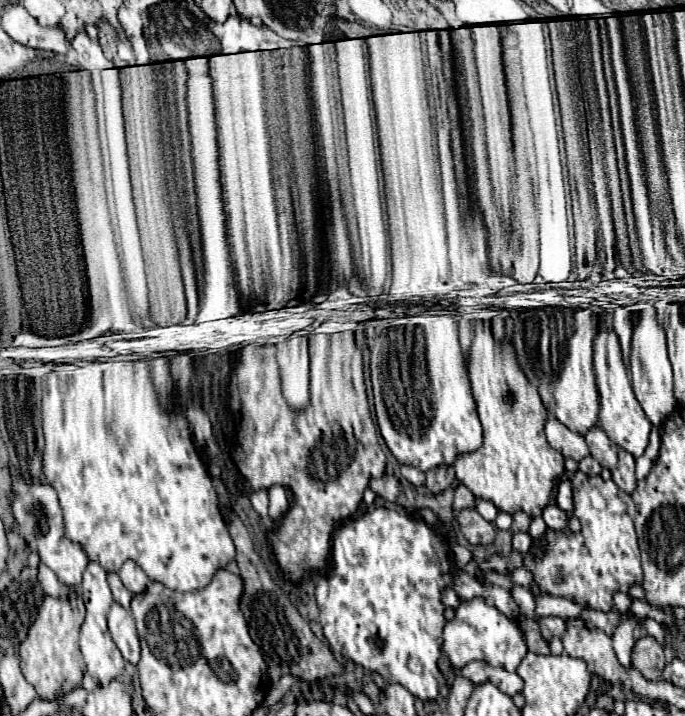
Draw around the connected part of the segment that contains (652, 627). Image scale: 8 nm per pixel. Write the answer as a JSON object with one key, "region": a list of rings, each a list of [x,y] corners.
{"region":[[[642,619],[642,625],[644,625],[644,629],[646,629],[648,635],[652,635],[658,643],[664,645],[664,631],[662,631],[660,623],[656,623],[654,619]]]}

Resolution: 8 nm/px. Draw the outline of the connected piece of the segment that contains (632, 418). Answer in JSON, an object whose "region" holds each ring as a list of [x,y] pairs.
{"region":[[[604,321],[600,325],[598,335],[594,337],[594,371],[596,371],[598,393],[600,393],[600,415],[598,415],[600,427],[606,431],[606,435],[612,443],[620,445],[634,457],[644,455],[644,451],[648,447],[648,435],[650,435],[652,423],[646,419],[640,403],[634,397],[626,367],[622,363],[618,335]]]}

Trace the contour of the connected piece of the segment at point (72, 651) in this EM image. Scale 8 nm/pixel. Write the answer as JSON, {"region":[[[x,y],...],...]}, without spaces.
{"region":[[[78,591],[72,597],[50,597],[46,595],[38,607],[38,617],[28,629],[26,639],[20,643],[22,671],[28,683],[32,683],[42,699],[58,699],[60,695],[72,691],[82,681],[82,653],[78,647],[78,633],[84,621],[84,601]]]}

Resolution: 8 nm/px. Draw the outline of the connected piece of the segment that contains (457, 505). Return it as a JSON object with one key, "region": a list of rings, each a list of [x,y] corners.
{"region":[[[458,485],[456,493],[454,493],[454,513],[462,511],[466,507],[474,509],[476,507],[476,497],[474,497],[474,493],[466,485]]]}

